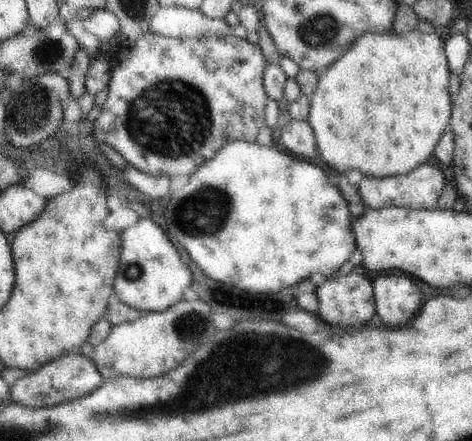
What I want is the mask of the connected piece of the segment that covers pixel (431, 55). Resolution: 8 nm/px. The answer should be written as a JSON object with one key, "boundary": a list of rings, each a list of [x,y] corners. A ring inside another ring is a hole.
{"boundary":[[[417,28],[404,35],[393,32],[393,34],[385,33],[381,36],[379,33],[369,32],[369,34],[361,36],[343,58],[339,58],[333,66],[329,65],[327,74],[322,72],[319,75],[314,95],[310,100],[307,120],[314,132],[318,154],[321,155],[328,167],[336,170],[339,174],[346,176],[350,170],[359,170],[363,176],[377,176],[380,179],[413,172],[419,165],[430,162],[435,146],[439,144],[445,128],[450,124],[453,105],[453,97],[449,95],[451,73],[446,55],[445,38],[441,38],[435,33],[423,34]]]}

